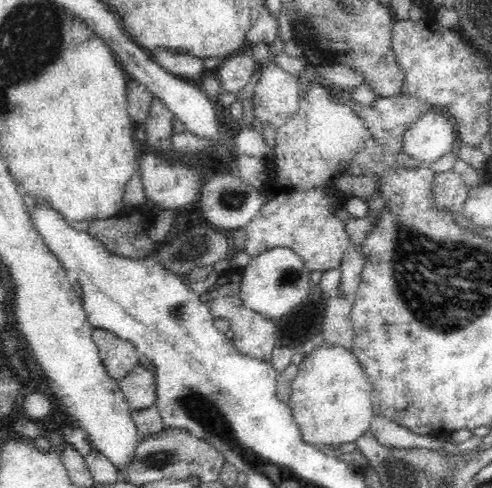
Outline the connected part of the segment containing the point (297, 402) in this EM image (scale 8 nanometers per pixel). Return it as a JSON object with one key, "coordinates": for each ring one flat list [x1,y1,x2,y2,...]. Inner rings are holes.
{"coordinates":[[342,346,318,348,300,364,300,372,292,384,290,412,302,434,302,444,316,450,356,444,362,436,372,432,374,400,372,384,366,378,362,364,356,362,354,352]]}

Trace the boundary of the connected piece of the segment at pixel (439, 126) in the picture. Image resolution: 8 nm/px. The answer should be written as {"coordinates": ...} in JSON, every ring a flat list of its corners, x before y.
{"coordinates":[[430,108,406,130,402,152,410,160,418,162,418,168,426,168,438,162,442,156,454,152,454,138,456,128,452,118,438,108]]}

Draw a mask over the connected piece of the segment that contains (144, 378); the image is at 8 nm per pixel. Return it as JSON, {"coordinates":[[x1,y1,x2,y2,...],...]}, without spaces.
{"coordinates":[[140,364,134,370,130,370,130,374,124,376,118,384,126,396,130,412,142,412,156,406,156,400,158,400,156,378,146,368,146,364]]}

